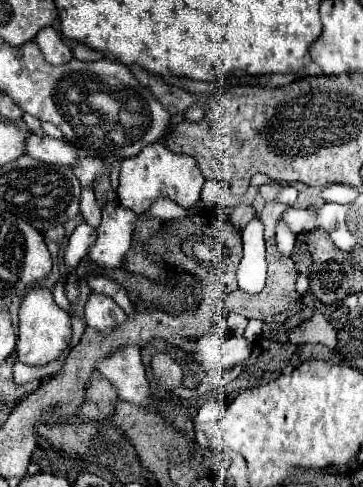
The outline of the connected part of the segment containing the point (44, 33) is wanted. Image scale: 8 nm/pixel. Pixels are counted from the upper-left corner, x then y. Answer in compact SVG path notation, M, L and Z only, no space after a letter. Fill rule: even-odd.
M52 26L40 30L40 34L36 36L36 44L40 46L46 62L50 62L50 64L58 66L58 64L64 64L64 62L68 62L72 58L70 48L64 44L58 30L54 30Z

